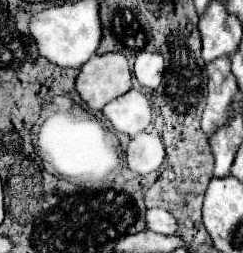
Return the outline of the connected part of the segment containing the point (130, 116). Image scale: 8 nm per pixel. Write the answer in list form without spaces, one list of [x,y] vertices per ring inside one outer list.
[[[130,90],[120,98],[112,100],[104,106],[102,114],[112,122],[118,132],[128,136],[144,132],[144,128],[152,120],[152,108],[148,104],[148,98],[138,90]]]

